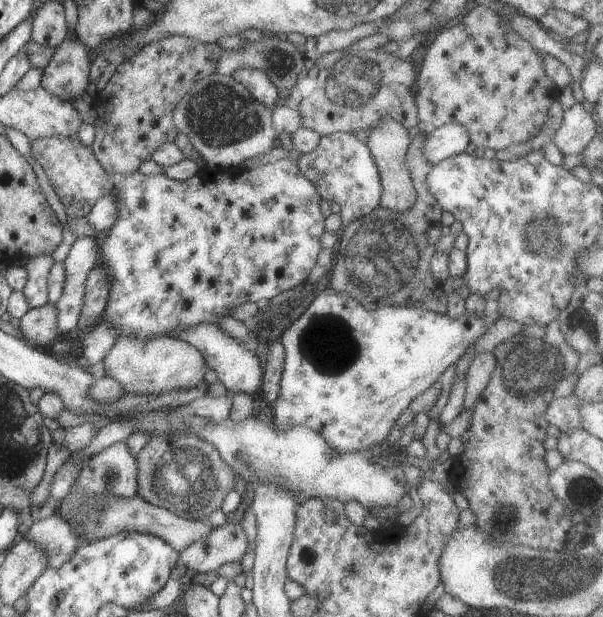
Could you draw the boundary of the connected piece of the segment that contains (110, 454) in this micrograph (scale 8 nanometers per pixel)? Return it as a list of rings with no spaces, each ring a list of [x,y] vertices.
[[[119,441],[83,464],[70,491],[83,491],[87,495],[109,493],[131,498],[136,495],[136,476],[136,458],[128,452],[128,446]]]

